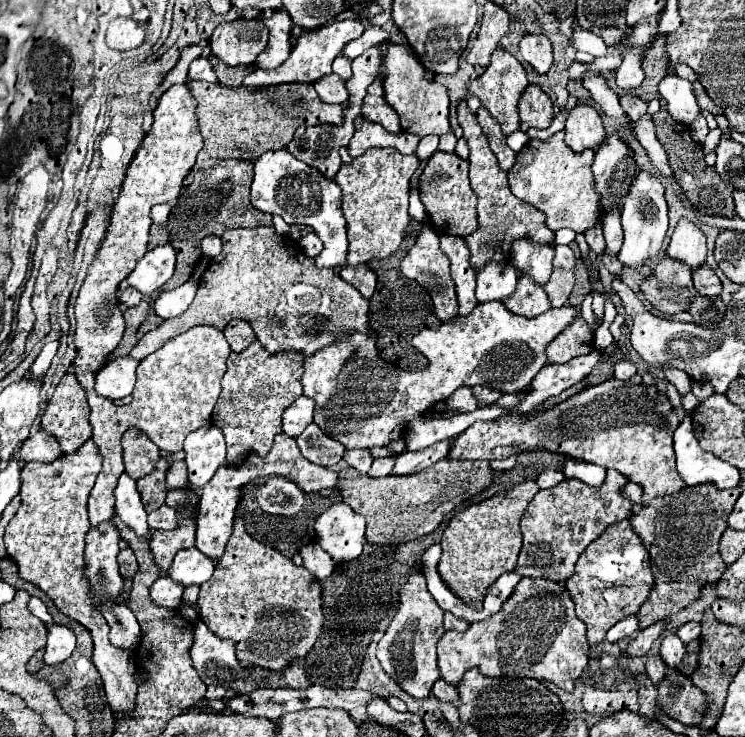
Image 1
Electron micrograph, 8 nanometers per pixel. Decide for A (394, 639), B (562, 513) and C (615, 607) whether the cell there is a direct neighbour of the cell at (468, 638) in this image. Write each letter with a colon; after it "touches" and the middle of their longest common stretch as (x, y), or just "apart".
A: touches (436, 654)
B: touches (544, 578)
C: touches (577, 616)

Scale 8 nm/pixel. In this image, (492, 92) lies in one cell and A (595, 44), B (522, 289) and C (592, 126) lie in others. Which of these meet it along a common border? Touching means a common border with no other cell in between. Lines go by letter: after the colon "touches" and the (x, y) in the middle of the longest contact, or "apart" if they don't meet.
A: apart
B: apart
C: apart

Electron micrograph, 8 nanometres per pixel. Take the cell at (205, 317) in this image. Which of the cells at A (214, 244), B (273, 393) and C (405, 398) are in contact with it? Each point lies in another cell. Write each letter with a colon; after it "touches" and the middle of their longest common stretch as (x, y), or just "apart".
A: touches (220, 251)
B: touches (280, 351)
C: touches (336, 339)

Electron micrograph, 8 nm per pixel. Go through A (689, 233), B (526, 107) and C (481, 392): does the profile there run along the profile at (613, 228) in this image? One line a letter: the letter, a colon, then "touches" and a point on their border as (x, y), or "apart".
A: apart
B: apart
C: apart

